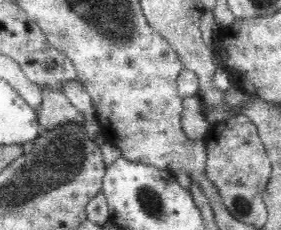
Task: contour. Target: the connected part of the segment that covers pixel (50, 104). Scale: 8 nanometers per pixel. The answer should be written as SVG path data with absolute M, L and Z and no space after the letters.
M44 89L43 101L36 109L39 129L46 131L56 129L64 123L77 123L86 128L86 118L60 90Z

